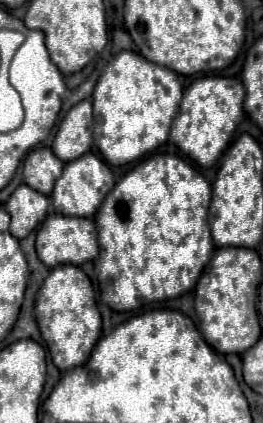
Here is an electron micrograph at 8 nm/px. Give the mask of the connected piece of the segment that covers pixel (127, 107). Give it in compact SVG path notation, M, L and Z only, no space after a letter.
M122 50L106 64L92 93L93 139L101 158L110 166L122 166L164 144L180 102L182 84L176 72L152 64L136 52Z

